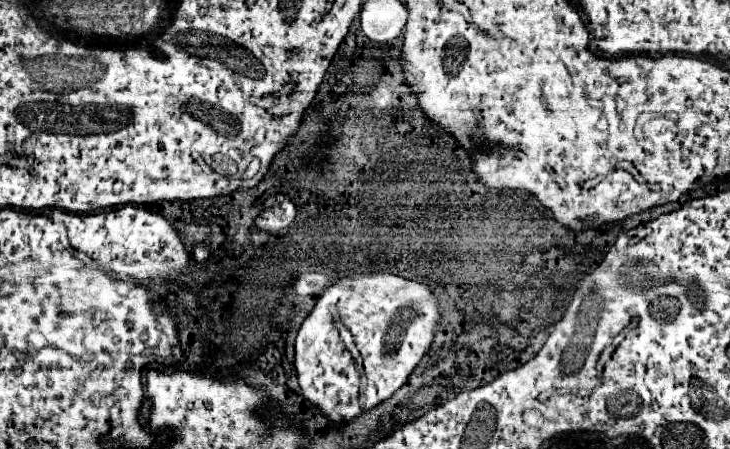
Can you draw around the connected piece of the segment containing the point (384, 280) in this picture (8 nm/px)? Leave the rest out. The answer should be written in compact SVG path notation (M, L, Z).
M367 273L333 283L303 321L295 341L295 369L303 397L331 421L349 421L377 405L377 387L393 387L393 375L411 375L435 339L439 303L433 291L417 281L391 273Z

